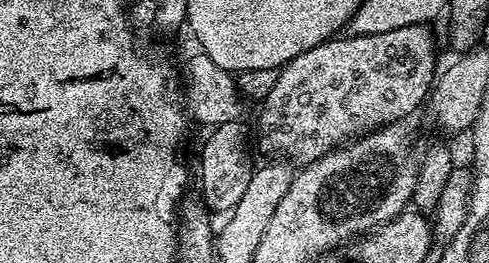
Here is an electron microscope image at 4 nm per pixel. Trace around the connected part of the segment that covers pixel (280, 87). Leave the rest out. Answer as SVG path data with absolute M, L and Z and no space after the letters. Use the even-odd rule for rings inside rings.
M411 24L405 27L397 27L391 31L383 33L363 34L363 35L344 35L336 36L332 39L326 39L317 46L313 46L309 50L305 50L299 54L298 57L292 59L291 62L284 64L278 70L275 84L271 87L271 91L267 93L261 101L262 109L257 119L257 129L255 125L255 145L257 141L258 147L267 155L267 157L278 157L292 162L297 161L299 165L310 163L317 160L319 157L326 155L327 152L333 150L337 146L348 142L350 139L356 138L361 134L367 133L371 130L376 130L386 123L400 122L404 120L403 117L413 112L420 104L424 104L425 98L428 96L432 85L435 81L437 68L435 69L435 45L433 43L433 35L428 30L426 24Z

